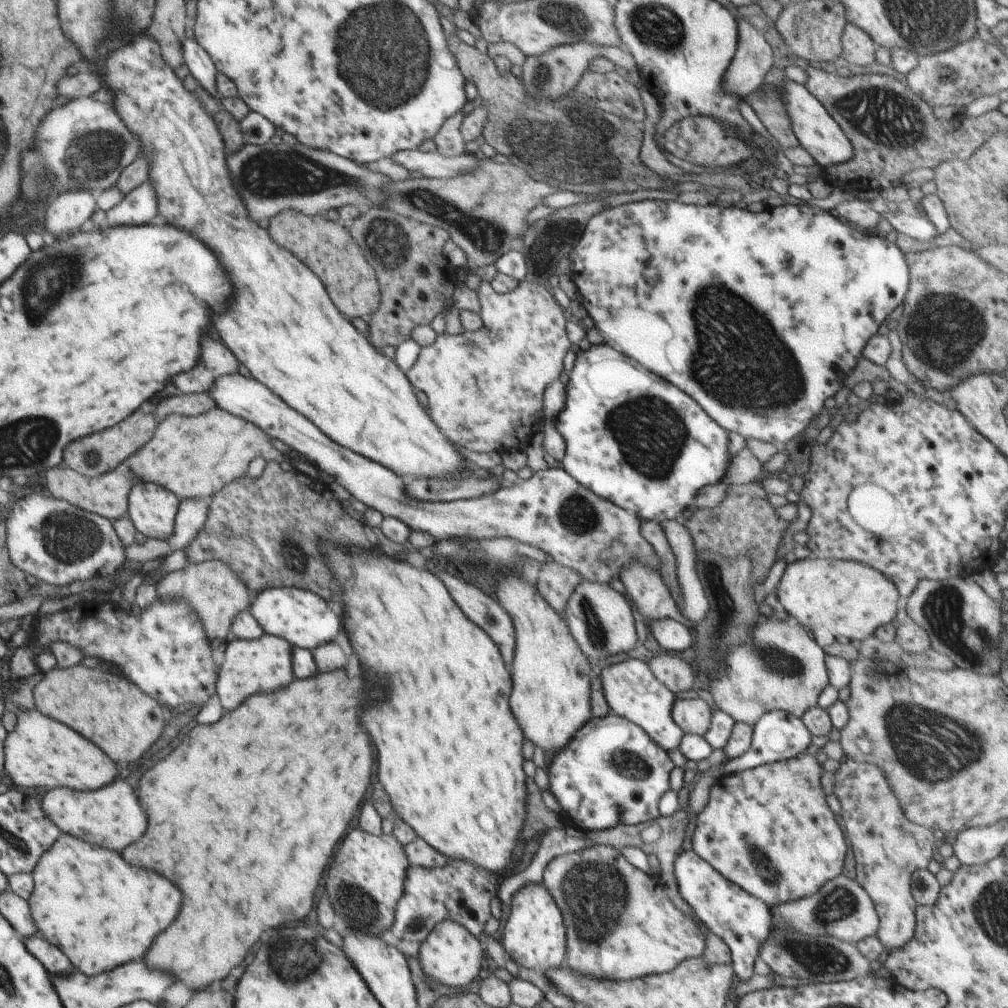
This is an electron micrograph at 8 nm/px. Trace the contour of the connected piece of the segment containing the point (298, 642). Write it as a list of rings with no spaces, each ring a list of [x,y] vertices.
[[[301,587],[268,588],[258,594],[248,611],[264,628],[264,633],[281,637],[291,646],[310,651],[314,651],[314,648],[320,644],[332,642],[342,628],[340,618],[330,610],[330,604],[310,590]]]

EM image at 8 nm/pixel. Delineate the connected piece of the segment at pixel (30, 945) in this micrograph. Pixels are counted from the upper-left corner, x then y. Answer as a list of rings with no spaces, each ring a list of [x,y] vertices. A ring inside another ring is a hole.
[[[36,934],[25,939],[24,942],[30,954],[42,962],[44,969],[49,974],[54,974],[54,976],[68,976],[70,972],[74,974],[76,968],[72,968],[70,960],[43,936]]]

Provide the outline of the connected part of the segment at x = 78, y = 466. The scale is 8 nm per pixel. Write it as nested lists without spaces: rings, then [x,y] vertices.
[[[136,410],[124,422],[104,432],[98,432],[98,434],[92,434],[92,436],[86,436],[86,438],[80,438],[68,444],[68,448],[64,450],[64,462],[66,462],[64,466],[88,478],[104,475],[138,452],[154,436],[156,428],[156,418],[150,412],[146,414],[144,410]]]

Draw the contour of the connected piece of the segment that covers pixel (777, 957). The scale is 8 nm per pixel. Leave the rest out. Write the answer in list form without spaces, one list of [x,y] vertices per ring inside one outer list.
[[[773,926],[758,950],[758,957],[764,960],[774,974],[786,978],[811,981],[814,983],[830,983],[850,981],[867,976],[871,971],[870,962],[858,952],[856,945],[832,938],[832,936],[809,936],[800,934],[788,926]]]

